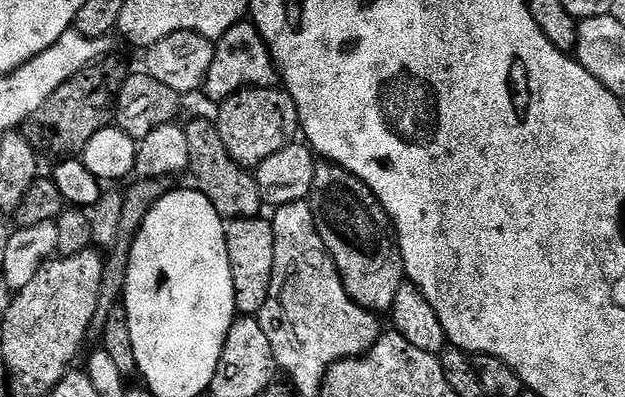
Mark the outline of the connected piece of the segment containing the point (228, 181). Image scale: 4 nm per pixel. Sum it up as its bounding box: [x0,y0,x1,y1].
[183,117,262,222]

